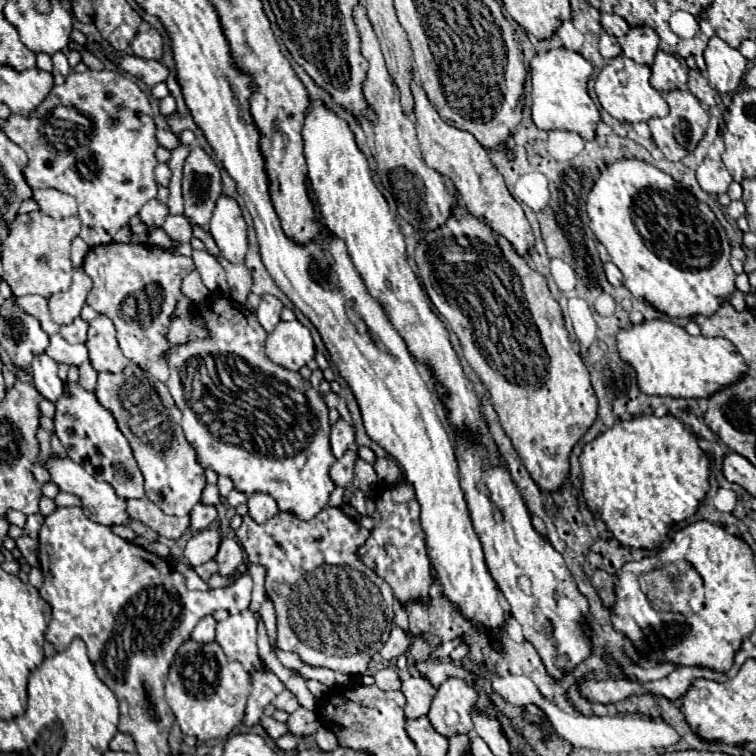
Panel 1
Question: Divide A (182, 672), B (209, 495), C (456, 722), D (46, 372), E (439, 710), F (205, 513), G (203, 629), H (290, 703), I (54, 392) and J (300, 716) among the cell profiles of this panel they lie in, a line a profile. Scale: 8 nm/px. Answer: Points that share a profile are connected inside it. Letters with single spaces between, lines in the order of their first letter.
A
B
C E
D I
F
G
H
J

